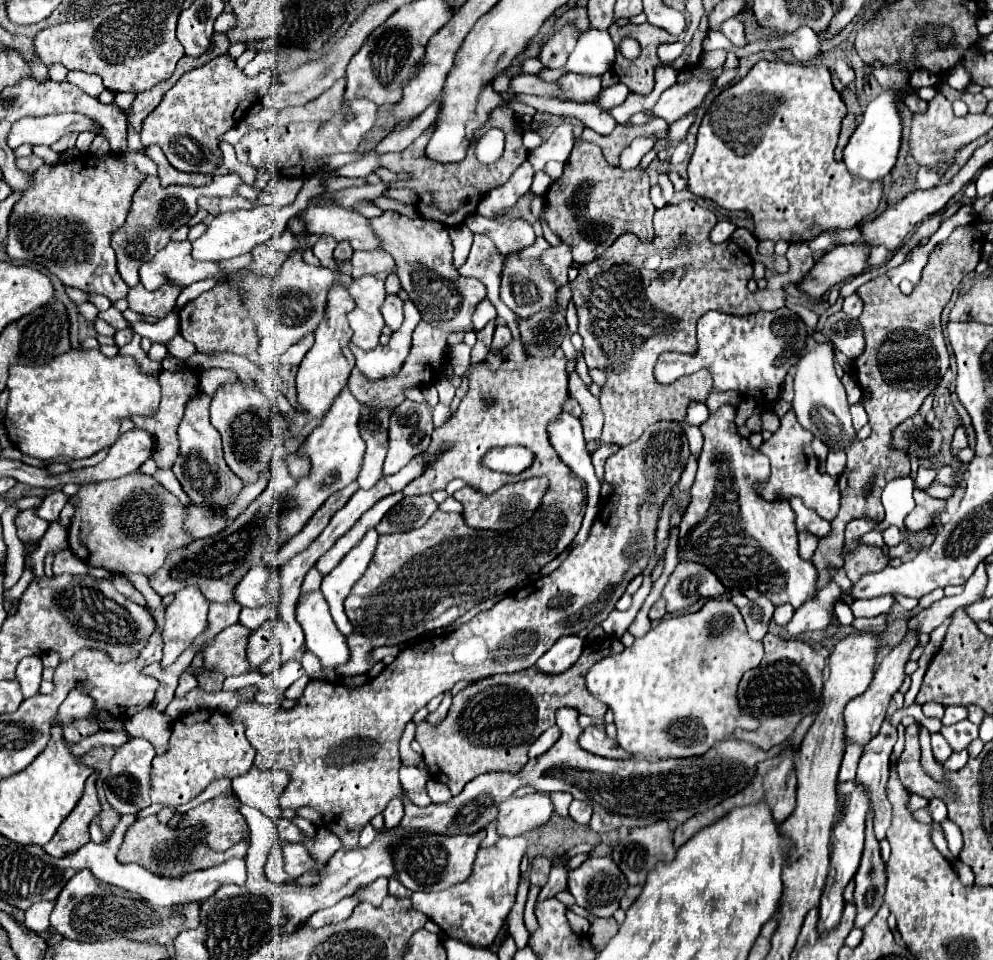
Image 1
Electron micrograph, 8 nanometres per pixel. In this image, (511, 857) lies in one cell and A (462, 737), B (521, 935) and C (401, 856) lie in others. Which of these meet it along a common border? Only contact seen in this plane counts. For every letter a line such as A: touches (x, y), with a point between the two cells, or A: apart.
A: apart
B: touches (515, 897)
C: touches (453, 884)

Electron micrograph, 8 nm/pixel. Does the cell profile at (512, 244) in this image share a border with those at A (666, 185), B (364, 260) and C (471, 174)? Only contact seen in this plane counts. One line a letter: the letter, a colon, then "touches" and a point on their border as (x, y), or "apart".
A: apart
B: apart
C: touches (468, 215)

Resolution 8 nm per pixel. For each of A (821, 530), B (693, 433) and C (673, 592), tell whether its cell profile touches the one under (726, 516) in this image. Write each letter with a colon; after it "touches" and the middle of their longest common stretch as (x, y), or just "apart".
A: touches (794, 516)
B: touches (702, 440)
C: touches (709, 569)

